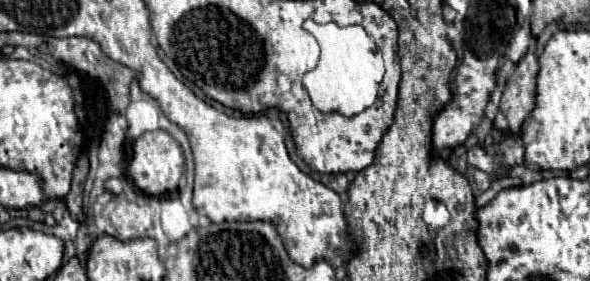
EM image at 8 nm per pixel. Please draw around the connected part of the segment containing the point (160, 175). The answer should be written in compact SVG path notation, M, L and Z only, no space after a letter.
M153 130L153 132L145 132L135 140L133 158L127 166L127 174L143 194L159 196L163 192L171 192L177 188L179 178L183 176L183 166L185 166L185 158L179 142L165 130Z

